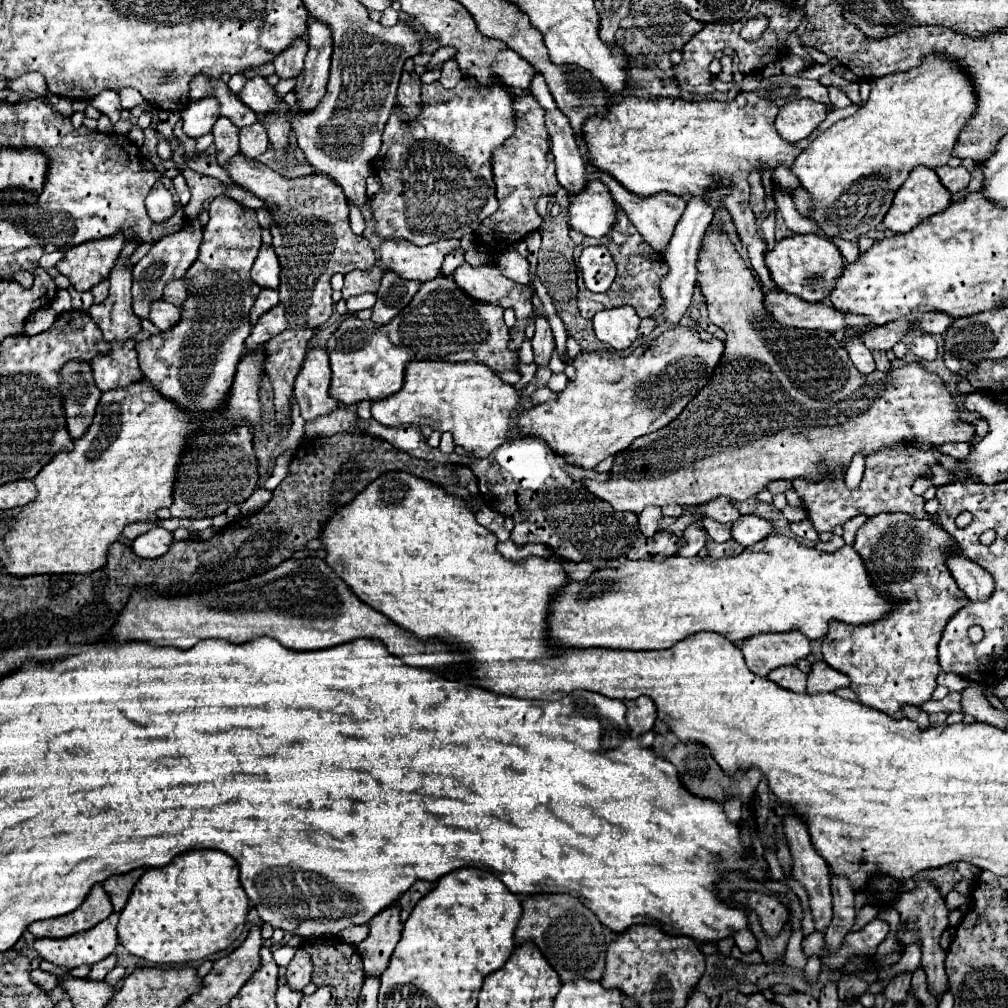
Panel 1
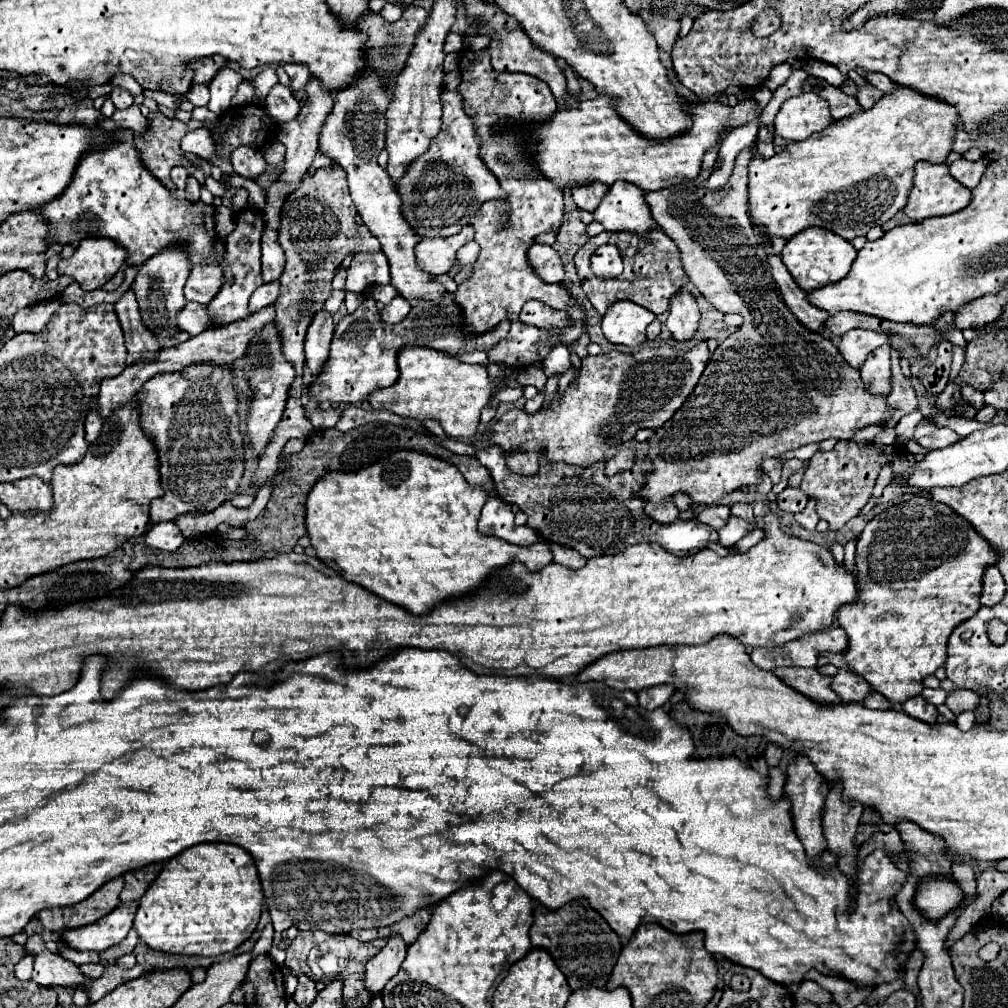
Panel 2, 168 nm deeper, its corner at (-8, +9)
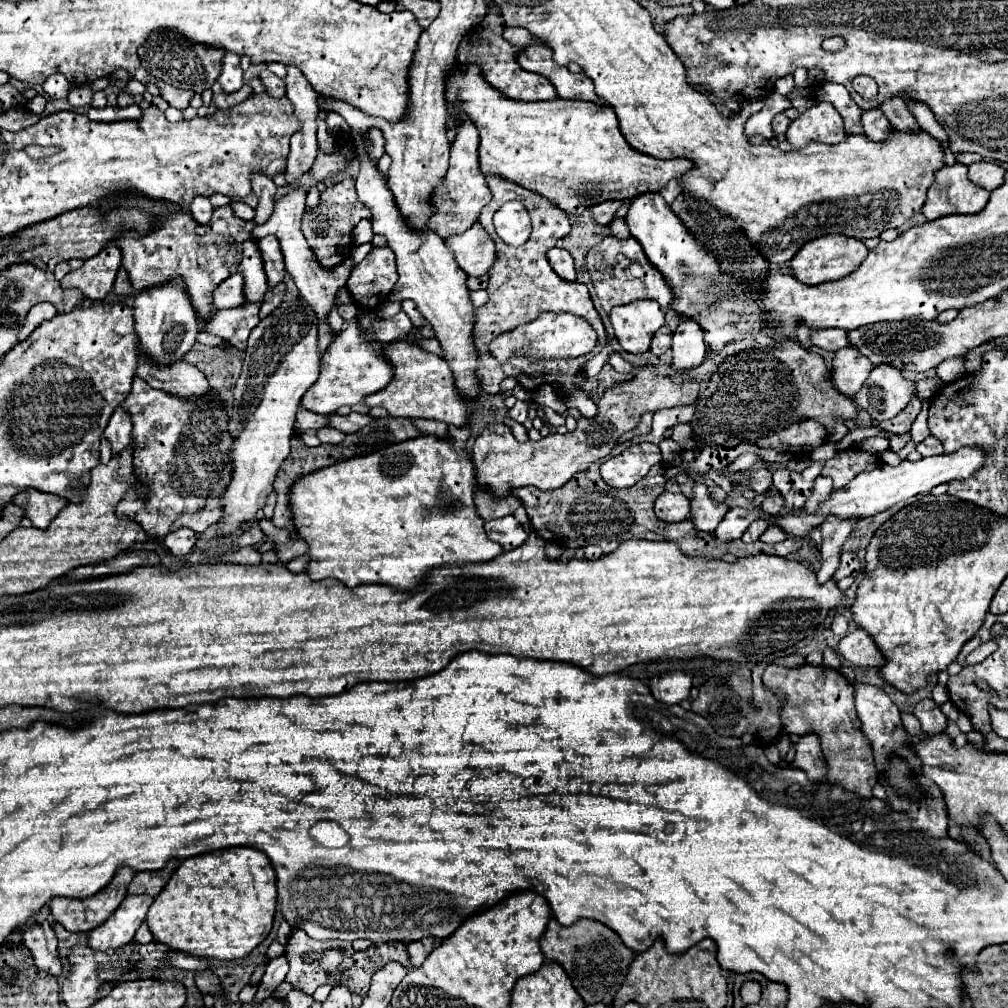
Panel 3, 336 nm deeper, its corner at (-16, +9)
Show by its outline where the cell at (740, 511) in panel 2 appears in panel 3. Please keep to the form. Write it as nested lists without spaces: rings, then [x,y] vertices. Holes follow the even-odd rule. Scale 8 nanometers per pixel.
[[[754,519],[754,521],[750,523],[750,527],[746,529],[746,533],[742,535],[742,541],[744,541],[744,543],[756,541],[756,539],[766,531],[766,527],[768,527],[768,523],[766,523],[764,519]]]

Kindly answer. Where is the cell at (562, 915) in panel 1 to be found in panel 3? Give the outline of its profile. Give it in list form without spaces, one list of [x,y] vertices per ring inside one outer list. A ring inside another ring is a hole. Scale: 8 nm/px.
[[[552,917],[540,939],[540,947],[548,961],[556,961],[564,967],[586,1003],[612,1003],[634,959],[634,951],[624,945],[620,935],[596,919],[578,919],[566,927]]]

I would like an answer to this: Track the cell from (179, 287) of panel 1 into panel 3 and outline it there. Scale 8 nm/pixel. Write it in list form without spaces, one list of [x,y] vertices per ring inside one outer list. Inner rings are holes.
[[[240,273],[230,275],[228,279],[224,279],[212,293],[212,303],[216,309],[230,309],[230,307],[240,307],[244,303],[244,295],[242,295],[242,285],[244,279]]]

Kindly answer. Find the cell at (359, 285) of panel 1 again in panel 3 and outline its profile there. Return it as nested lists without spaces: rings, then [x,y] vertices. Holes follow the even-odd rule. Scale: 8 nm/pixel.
[[[372,247],[364,261],[352,269],[346,287],[360,307],[374,309],[380,305],[380,301],[388,299],[396,281],[398,273],[392,249]]]

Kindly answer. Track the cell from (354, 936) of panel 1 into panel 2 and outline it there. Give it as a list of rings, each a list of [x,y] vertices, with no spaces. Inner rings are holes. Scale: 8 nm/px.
[[[426,907],[424,911],[416,911],[412,917],[402,919],[400,923],[394,923],[392,927],[386,927],[386,929],[362,929],[362,931],[352,931],[352,937],[356,937],[358,941],[368,941],[368,939],[376,939],[376,937],[400,935],[406,945],[412,945],[412,943],[418,939],[418,935],[424,931],[424,927],[428,925],[430,917],[432,917],[432,911]]]

